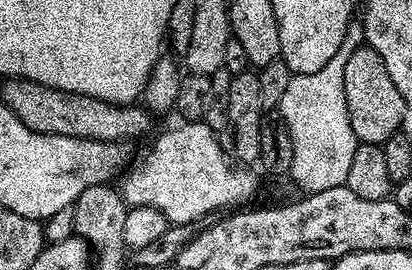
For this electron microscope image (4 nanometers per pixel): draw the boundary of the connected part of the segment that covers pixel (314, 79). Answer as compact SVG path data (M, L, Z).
M351 20L337 55L333 55L321 71L294 74L289 87L285 87L285 95L281 95L277 113L287 125L293 145L289 177L303 188L304 194L329 191L347 183L357 142L349 123L349 107L345 107L345 63L349 63L349 55L364 41L362 20Z

